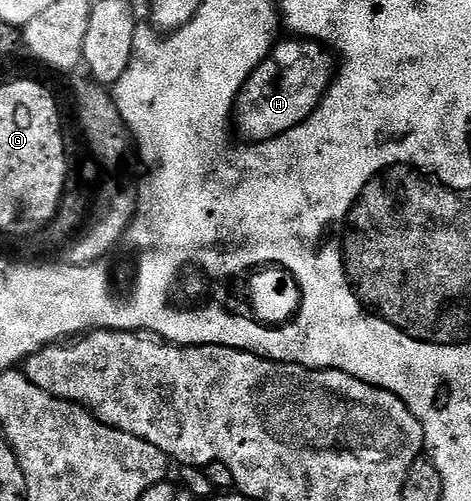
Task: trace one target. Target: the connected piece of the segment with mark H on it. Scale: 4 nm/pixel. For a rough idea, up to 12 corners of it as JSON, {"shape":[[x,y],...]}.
{"shape":[[280,40],[236,98],[245,143],[274,140],[316,111],[333,51]]}

